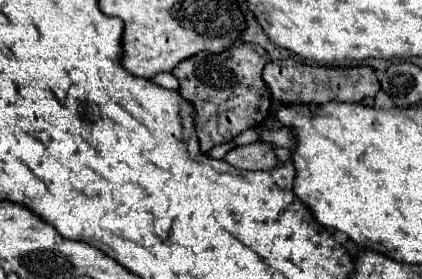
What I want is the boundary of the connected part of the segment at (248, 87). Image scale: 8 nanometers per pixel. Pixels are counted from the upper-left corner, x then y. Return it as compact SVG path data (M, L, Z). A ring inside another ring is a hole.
M244 42L218 56L200 52L172 70L172 74L180 80L178 92L196 106L196 132L202 152L210 152L214 146L230 142L240 132L260 126L270 116L272 96L262 78L262 68L268 62L270 56L262 46Z

